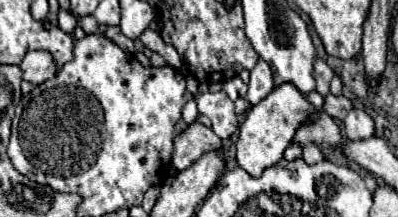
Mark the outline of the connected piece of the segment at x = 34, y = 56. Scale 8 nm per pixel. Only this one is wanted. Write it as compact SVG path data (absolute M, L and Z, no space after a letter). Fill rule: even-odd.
M35 50L35 52L27 52L27 56L21 62L21 70L23 70L23 80L41 84L55 76L57 64L47 50Z

